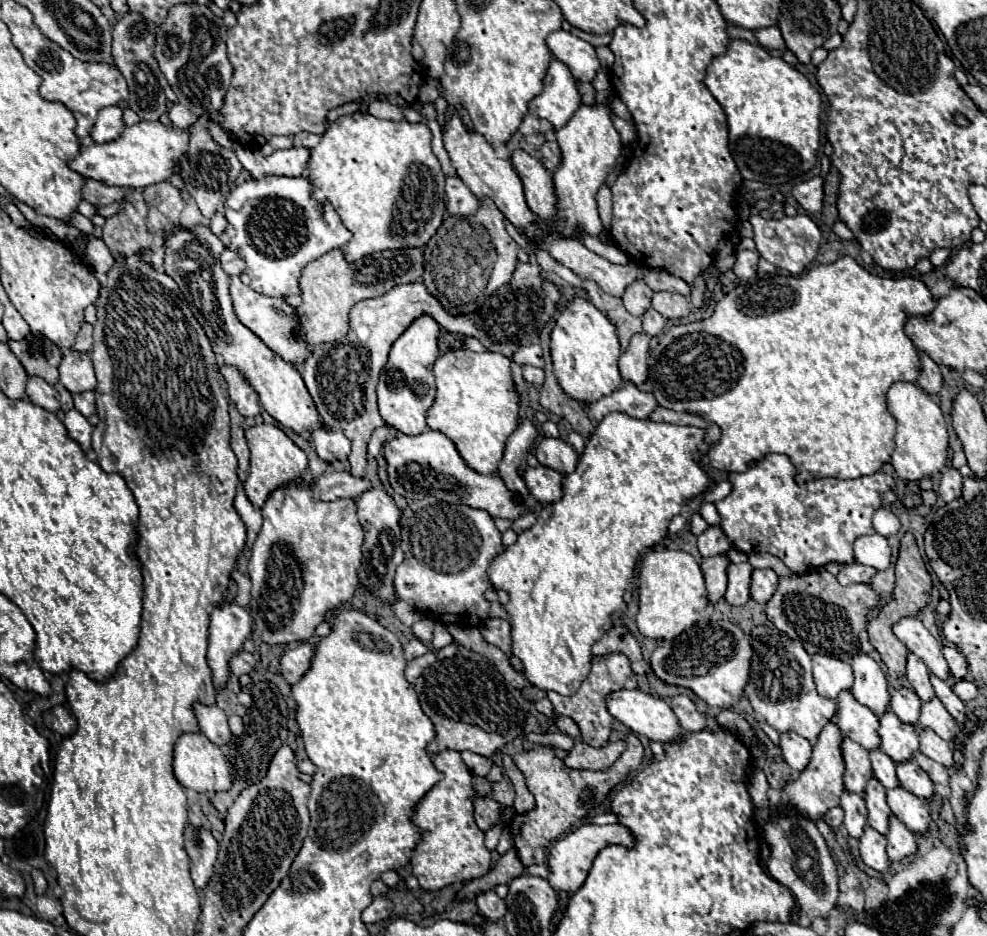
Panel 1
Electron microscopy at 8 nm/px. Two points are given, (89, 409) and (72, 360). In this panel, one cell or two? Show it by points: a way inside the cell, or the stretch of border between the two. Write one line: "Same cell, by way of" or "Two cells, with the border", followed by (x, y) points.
Two cells, with the border (72, 394), (84, 393), (85, 391), (94, 391)

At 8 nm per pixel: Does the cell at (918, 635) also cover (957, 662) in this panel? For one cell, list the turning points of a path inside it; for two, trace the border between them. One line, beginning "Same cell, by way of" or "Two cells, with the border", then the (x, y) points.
Two cells, with the border (944, 646), (942, 648), (942, 652), (945, 656), (945, 659), (947, 660), (948, 666), (950, 667), (951, 676)

